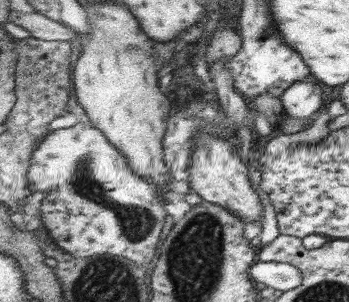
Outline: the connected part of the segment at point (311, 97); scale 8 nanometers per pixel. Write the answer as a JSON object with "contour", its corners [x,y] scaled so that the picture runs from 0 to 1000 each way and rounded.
{"contour":[[[897,258],[848,272],[802,325],[811,334],[817,374],[860,394],[903,387],[928,361],[923,295]]]}

